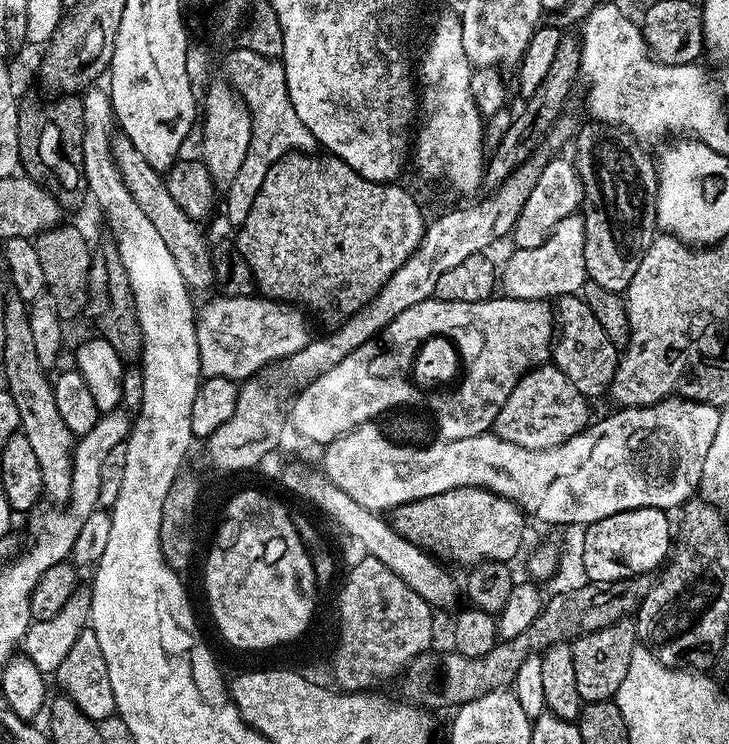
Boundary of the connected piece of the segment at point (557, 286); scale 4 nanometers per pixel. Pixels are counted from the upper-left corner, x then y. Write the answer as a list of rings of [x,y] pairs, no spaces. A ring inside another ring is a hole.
[[[577,214],[562,218],[558,226],[534,250],[516,248],[508,256],[498,280],[502,285],[503,295],[513,296],[519,300],[547,300],[579,293],[588,279],[586,270],[586,230],[584,217]],[[504,288],[504,289],[503,289]]]

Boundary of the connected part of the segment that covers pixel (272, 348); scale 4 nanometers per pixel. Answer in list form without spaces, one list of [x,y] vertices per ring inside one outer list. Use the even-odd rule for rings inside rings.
[[[224,296],[220,300],[212,300],[196,317],[196,337],[198,338],[198,354],[200,370],[205,377],[221,376],[237,382],[255,377],[263,364],[275,365],[288,359],[290,354],[298,354],[310,339],[308,333],[309,317],[299,307],[281,304],[278,300],[251,296]]]

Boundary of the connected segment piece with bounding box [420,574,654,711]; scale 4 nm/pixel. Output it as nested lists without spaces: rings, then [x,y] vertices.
[[[650,574],[638,575],[620,581],[615,588],[589,584],[568,594],[550,596],[540,615],[524,632],[512,640],[497,641],[494,648],[482,658],[466,658],[454,650],[448,650],[448,653],[440,658],[440,665],[436,664],[427,670],[427,691],[422,696],[420,707],[431,711],[447,705],[457,708],[466,702],[482,698],[482,695],[495,689],[511,687],[516,680],[518,668],[528,656],[542,654],[552,645],[569,643],[579,636],[605,629],[614,622],[635,615],[646,594],[652,589],[653,583]]]

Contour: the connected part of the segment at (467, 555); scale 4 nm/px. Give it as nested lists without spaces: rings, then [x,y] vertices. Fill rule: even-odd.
[[[486,488],[446,490],[446,494],[434,494],[430,498],[422,498],[398,506],[390,516],[392,527],[410,542],[414,542],[417,546],[434,548],[440,552],[449,552],[458,563],[465,566],[482,564],[486,560],[512,562],[524,544],[524,520],[526,521],[526,513],[523,508],[520,508],[513,500],[508,500],[505,496],[500,496]]]

